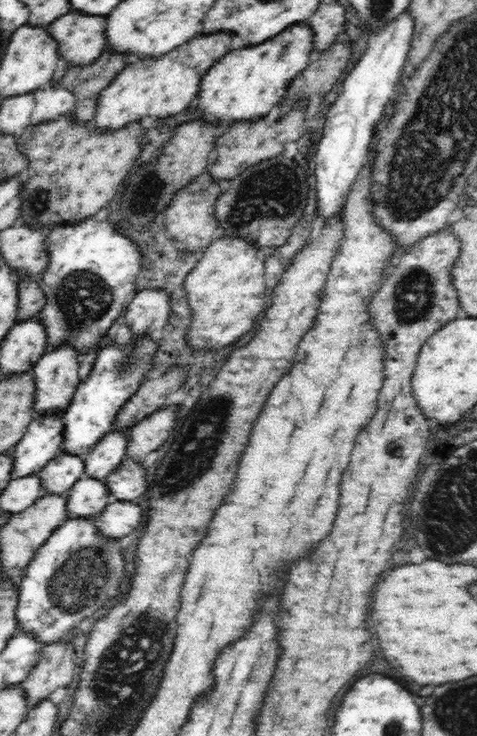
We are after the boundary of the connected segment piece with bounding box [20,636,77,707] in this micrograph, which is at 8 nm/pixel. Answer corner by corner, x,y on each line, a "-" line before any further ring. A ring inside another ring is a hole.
70,636
46,647
42,660
33,666
26,679
20,683
31,707
58,688
68,687
76,674
74,655
77,652

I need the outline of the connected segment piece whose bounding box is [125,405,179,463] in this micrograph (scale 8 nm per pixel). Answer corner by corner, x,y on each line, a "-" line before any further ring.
179,405
169,409
160,409
136,424
129,430
129,438
125,456
134,462
144,462
144,458
158,450
164,442
172,436
172,430
176,426
176,414

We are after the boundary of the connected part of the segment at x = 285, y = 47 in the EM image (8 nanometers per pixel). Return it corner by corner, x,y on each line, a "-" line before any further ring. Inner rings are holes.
305,22
289,25
260,44
227,52
202,78
196,116
227,128
234,122
254,122
271,115
286,99
292,80
308,66
313,48
313,30

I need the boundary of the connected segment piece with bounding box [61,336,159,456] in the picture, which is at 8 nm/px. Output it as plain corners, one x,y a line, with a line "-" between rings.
134,336
134,337
140,337
140,342
136,342
136,344
134,344
134,348
132,348
132,346
126,346
126,344
124,344
124,346
122,346
122,344
116,344
116,342
114,342
114,346
106,346
106,348
100,348
100,350
98,350
98,356
96,356
96,360
94,362
93,369
89,372
88,376
81,379
80,384
77,386
77,389
75,390
75,393
73,394
71,403
63,411
63,416
62,416
61,419
62,419
62,421
64,421
64,430
63,430
63,441
62,441
62,444
61,444
61,452
67,452
68,454
75,454
76,456
81,456
81,455
83,456
102,437
104,437
107,433
110,433
112,431
111,430
112,426
114,426
114,423
116,422
115,416
119,414
120,407
122,407
123,404
127,402
127,400
138,390
138,387
146,380
146,374
150,374
150,368
152,368
152,363
154,363
154,365
156,365
154,360
155,360
155,356
156,356
156,354
158,354
158,350
159,350
158,340
156,340
156,342
154,342
154,340
150,340
150,338
142,338
141,336

